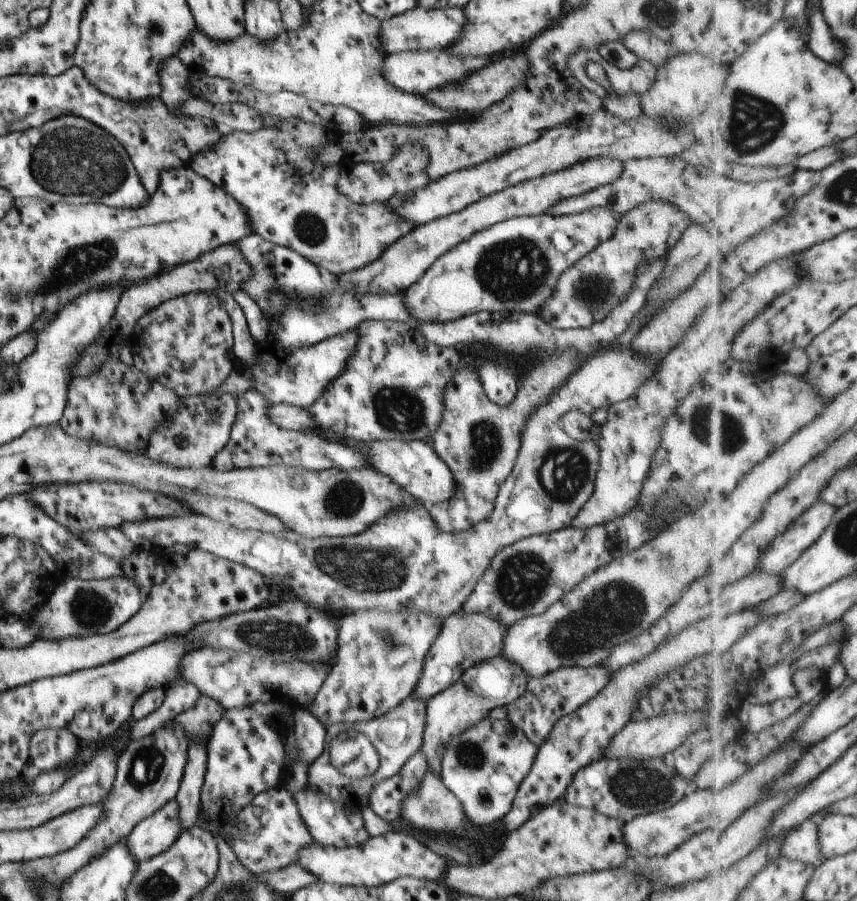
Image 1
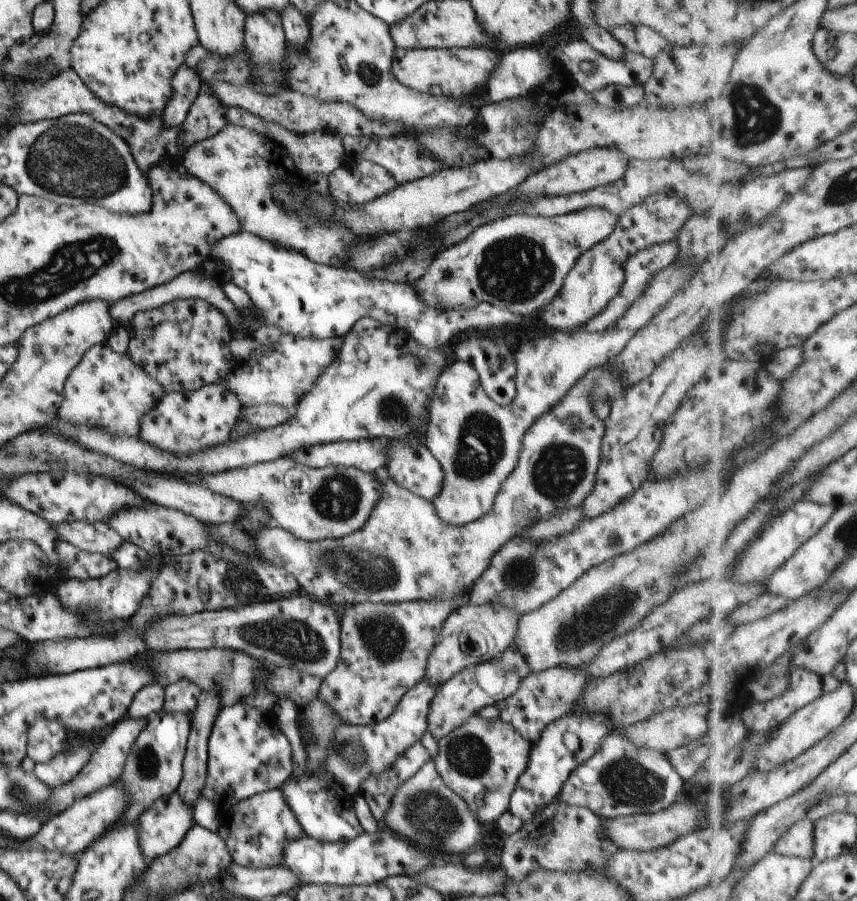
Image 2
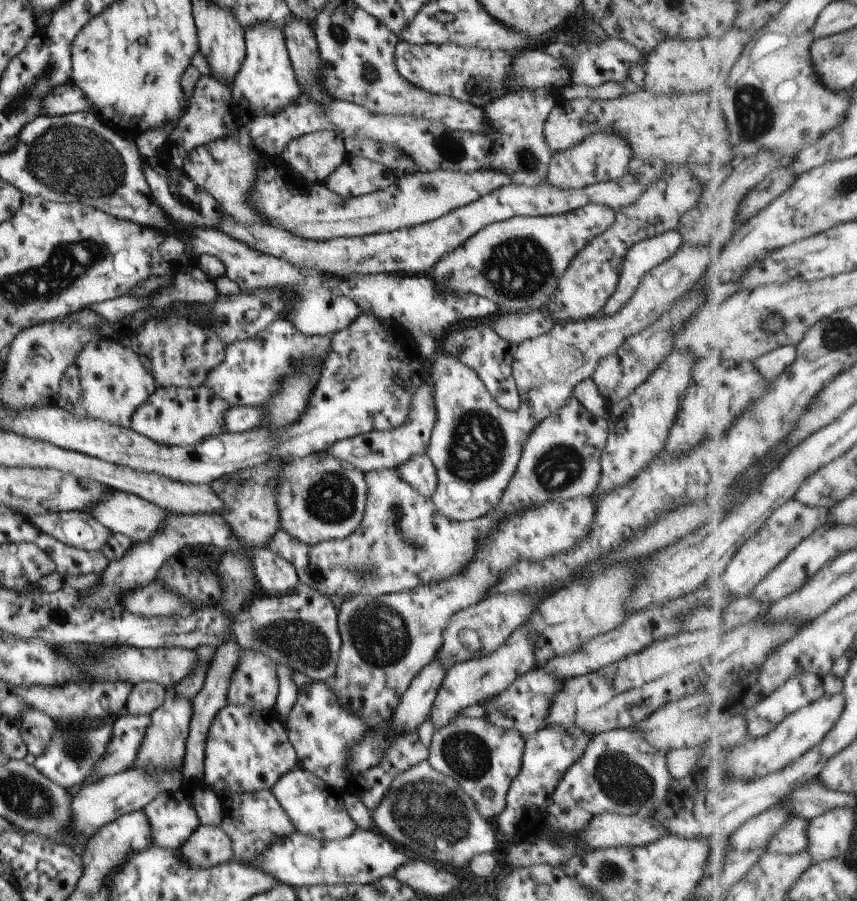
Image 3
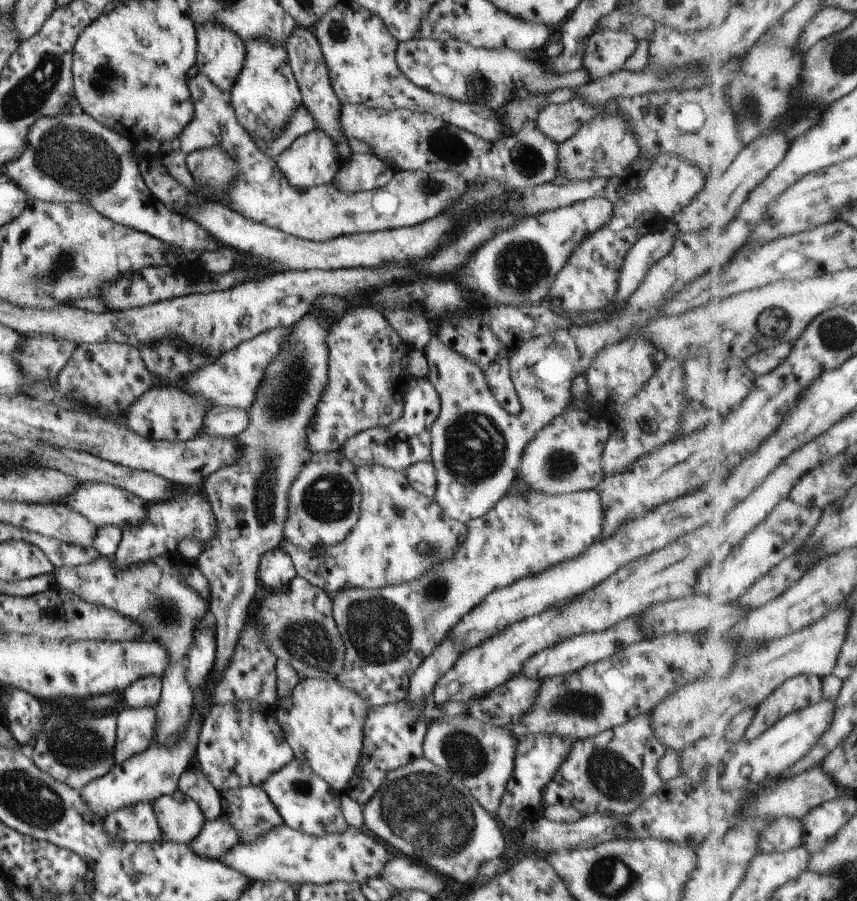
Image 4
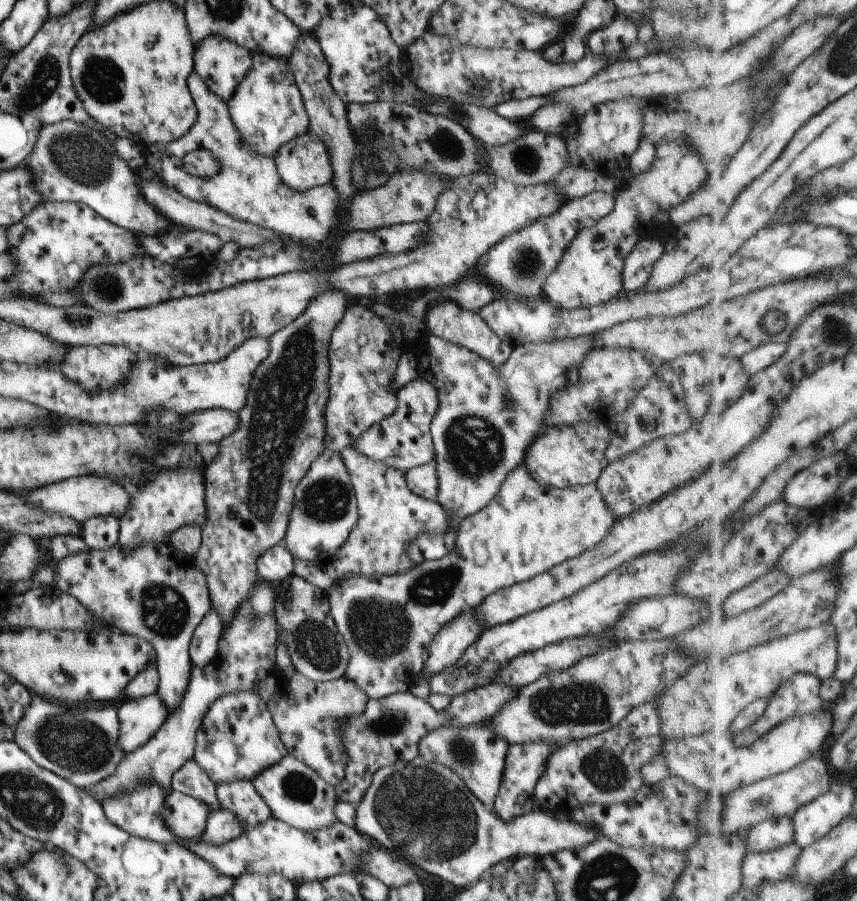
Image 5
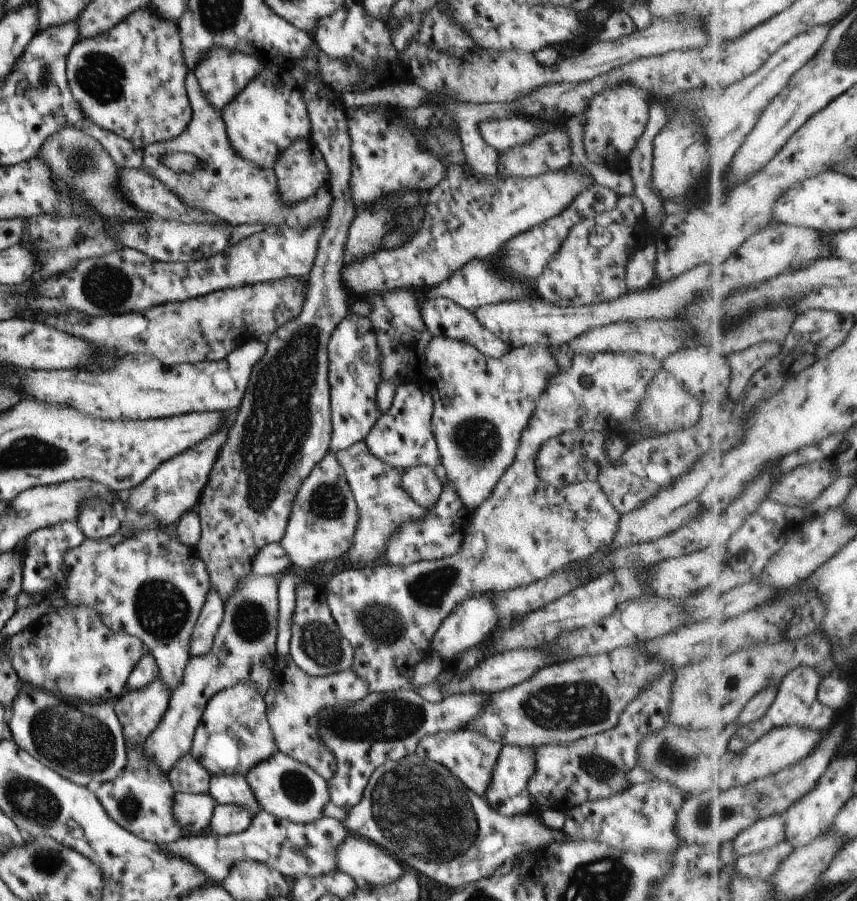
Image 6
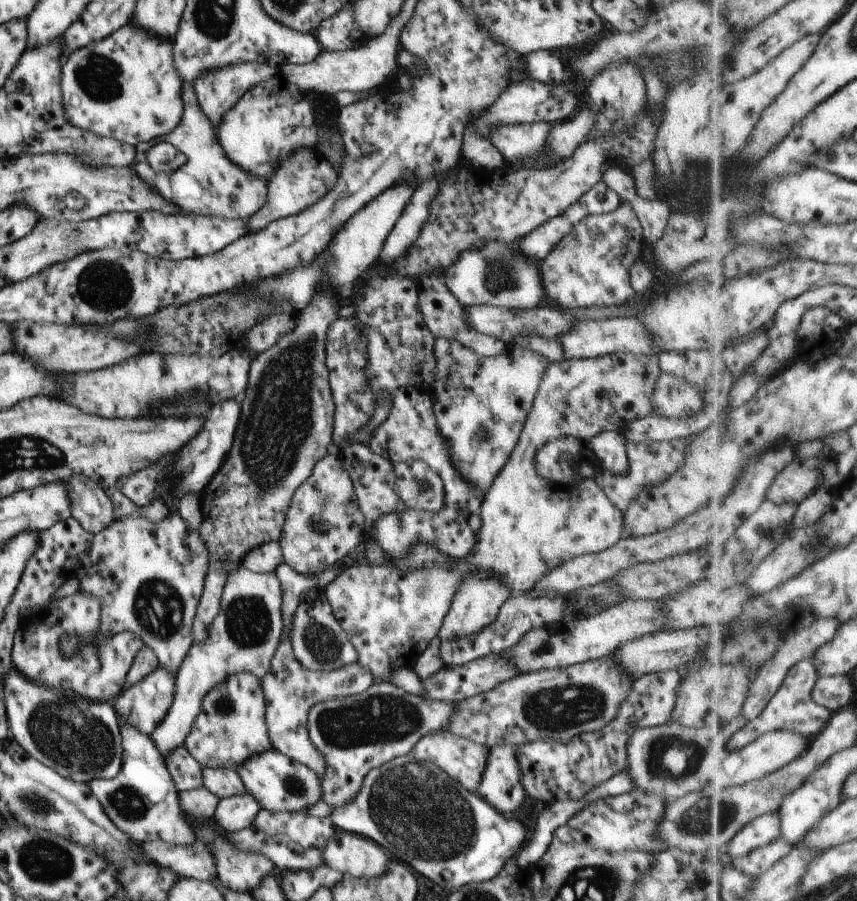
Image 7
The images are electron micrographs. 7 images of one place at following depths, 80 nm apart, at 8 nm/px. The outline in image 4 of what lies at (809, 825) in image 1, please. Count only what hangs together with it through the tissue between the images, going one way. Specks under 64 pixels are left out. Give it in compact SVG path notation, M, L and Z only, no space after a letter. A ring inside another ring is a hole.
M793 817L772 820L759 841L760 852L782 853L803 846L804 822Z

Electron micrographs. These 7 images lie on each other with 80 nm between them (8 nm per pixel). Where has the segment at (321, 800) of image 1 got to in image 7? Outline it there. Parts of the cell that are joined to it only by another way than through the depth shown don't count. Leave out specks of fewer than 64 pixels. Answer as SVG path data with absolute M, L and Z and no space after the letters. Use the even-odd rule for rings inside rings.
M274 749L251 754L236 771L244 790L260 803L260 810L298 812L303 811L303 808L307 808L311 804L315 804L321 798L317 776L303 764L291 761Z

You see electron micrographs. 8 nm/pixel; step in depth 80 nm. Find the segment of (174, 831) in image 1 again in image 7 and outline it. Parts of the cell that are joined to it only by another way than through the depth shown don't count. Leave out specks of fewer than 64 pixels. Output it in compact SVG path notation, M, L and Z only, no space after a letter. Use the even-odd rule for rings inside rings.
M204 787L189 791L179 791L177 794L179 808L189 824L199 824L211 821L218 799L210 794Z

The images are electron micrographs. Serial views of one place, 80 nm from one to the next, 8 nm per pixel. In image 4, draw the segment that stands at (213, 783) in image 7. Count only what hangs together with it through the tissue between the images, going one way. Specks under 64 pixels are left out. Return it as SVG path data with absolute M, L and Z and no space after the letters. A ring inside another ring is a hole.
M241 786L223 790L219 794L221 817L226 817L239 836L238 842L253 842L267 830L284 824L267 800L263 790L257 786Z

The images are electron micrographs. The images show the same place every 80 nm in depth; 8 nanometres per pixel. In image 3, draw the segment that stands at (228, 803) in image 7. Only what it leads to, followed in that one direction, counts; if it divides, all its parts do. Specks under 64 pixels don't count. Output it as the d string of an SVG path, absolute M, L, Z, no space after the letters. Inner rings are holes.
M199 825L179 849L189 866L209 868L233 860L231 840L221 826Z

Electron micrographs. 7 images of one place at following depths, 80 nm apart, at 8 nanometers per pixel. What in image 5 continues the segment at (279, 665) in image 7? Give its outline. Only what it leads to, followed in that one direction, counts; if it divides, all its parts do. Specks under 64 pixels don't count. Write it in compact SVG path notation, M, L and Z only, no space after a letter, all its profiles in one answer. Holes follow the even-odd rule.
M279 668L276 670L275 690L266 702L266 712L272 716L287 754L314 770L327 785L338 785L344 777L348 756L334 723L361 714L368 696L345 676L329 681L314 681L301 673L287 675Z

